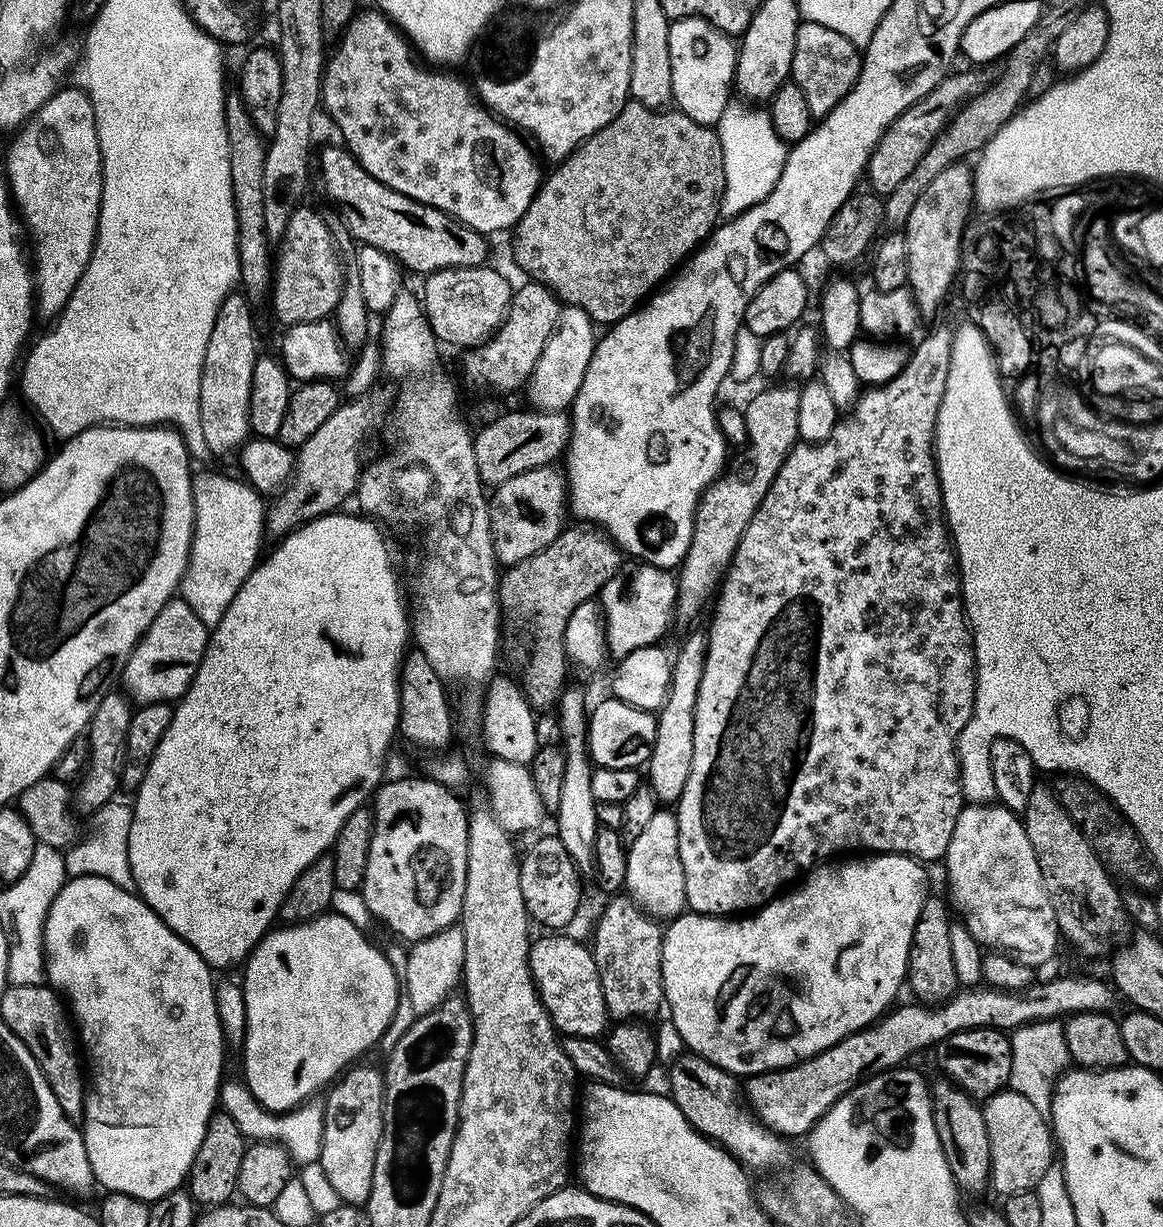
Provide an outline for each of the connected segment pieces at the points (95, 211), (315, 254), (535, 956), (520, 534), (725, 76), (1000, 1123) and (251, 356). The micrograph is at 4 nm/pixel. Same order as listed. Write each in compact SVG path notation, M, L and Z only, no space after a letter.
M64 86L40 107L40 111L33 116L27 124L19 129L16 141L8 152L8 173L6 179L13 201L20 203L19 215L28 219L30 227L36 231L36 264L34 260L34 292L38 297L38 308L51 314L59 314L64 309L64 303L70 298L72 292L78 286L82 274L92 257L92 251L96 245L96 231L98 230L98 218L100 217L100 203L102 202L102 158L100 157L100 143L98 142L98 130L94 118L94 106L90 98L75 86Z
M301 206L290 214L290 222L286 222L281 236L284 237L274 260L270 308L276 311L284 326L329 319L344 293L346 272L340 269L336 244L327 222L314 209Z
M568 934L540 935L544 936L531 941L528 965L536 993L552 1020L552 1027L564 1036L599 1037L609 1027L610 1017L591 947L587 943L579 944L572 936L564 936Z
M555 467L535 468L510 478L510 482L495 485L488 502L492 541L497 561L501 565L511 566L538 554L550 542L558 538L565 527L566 516L566 480L556 473Z
M700 16L673 20L669 23L668 29L670 30L670 78L675 107L694 122L709 126L719 125L722 114L728 109L730 103L728 95L733 95L734 92L737 45L733 37L726 32L721 32L713 24L706 26L706 20Z
M1001 1090L983 1101L986 1134L990 1138L990 1188L1001 1197L1035 1189L1054 1163L1054 1133L1050 1120L1022 1094Z
M233 291L222 302L214 330L210 330L198 402L202 418L202 434L205 435L206 446L212 454L232 451L235 453L250 436L248 426L250 378L254 378L254 366L258 359L256 320L252 317L252 312L254 312L253 305L249 304L243 291Z

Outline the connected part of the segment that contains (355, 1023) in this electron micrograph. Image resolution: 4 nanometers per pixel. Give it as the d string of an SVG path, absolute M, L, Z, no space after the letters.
M325 914L315 916L305 924L290 924L287 926L276 926L264 933L264 936L253 948L243 965L244 971L244 991L242 997L245 1000L245 1036L242 1045L244 1052L244 1076L243 1083L248 1085L250 1094L258 1103L267 1109L268 1112L291 1112L293 1108L305 1103L320 1087L331 1085L351 1065L359 1058L363 1052L368 1052L384 1035L388 1032L388 1027L392 1024L392 1019L396 1016L396 1007L402 1004L402 980L392 969L392 964L360 933L360 928L348 916L332 916Z

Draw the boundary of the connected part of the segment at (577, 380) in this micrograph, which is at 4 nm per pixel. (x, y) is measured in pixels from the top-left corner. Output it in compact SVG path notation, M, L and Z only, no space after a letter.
M573 304L561 307L556 328L550 334L532 375L527 380L528 400L532 403L529 405L533 409L546 412L571 409L572 401L582 386L582 378L586 378L586 366L590 366L590 358L596 349L598 332L595 330L597 331L594 321L586 314L586 310Z

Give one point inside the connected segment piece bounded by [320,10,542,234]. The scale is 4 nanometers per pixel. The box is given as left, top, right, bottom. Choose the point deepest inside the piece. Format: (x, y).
(421, 133)

